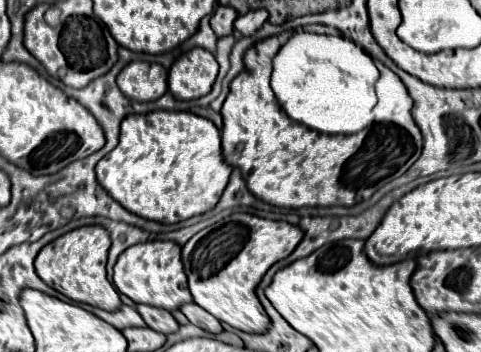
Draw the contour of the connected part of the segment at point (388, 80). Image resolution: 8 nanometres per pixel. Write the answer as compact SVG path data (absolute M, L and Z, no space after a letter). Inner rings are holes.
M278 35L252 45L244 55L244 71L230 83L230 93L222 105L222 151L229 165L240 169L250 193L270 205L300 209L300 207L352 207L362 199L370 199L380 185L402 177L422 153L422 133L412 119L412 101L400 77L386 65L378 63L378 103L374 107L374 123L352 135L324 135L312 131L290 117L278 105L270 87L272 59L278 53Z

